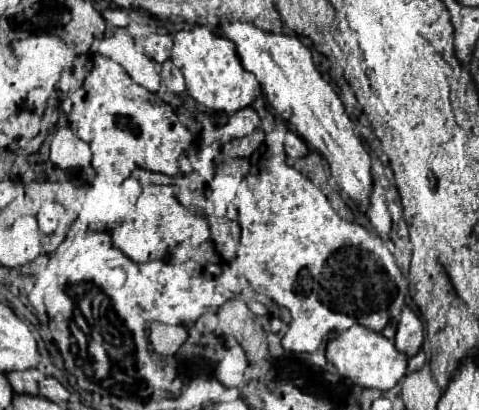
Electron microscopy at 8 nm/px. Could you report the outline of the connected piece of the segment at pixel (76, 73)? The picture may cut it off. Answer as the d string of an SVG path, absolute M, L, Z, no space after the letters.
M96 37L93 39L93 43L91 43L89 53L76 54L76 66L73 70L73 77L76 79L83 79L81 85L81 87L83 87L83 97L85 97L85 77L87 77L87 73L89 73L89 71L91 71L91 67L93 67L93 59L95 59L95 55L105 55L105 53L101 53L101 51L97 51L101 43L103 43L103 39Z

